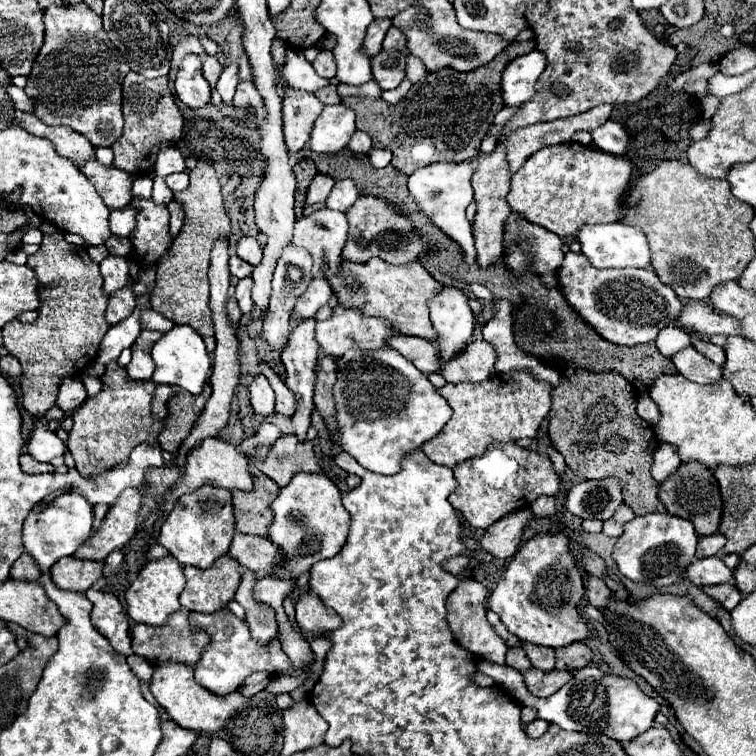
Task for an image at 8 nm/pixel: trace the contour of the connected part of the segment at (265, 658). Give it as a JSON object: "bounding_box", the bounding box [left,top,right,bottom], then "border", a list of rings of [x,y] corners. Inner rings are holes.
{"bounding_box":[189,608,305,696],"border":[[[221,608],[213,614],[199,614],[199,612],[191,612],[189,614],[189,622],[193,630],[203,630],[209,634],[211,642],[207,644],[205,652],[201,654],[199,662],[193,666],[195,668],[195,680],[211,690],[213,694],[219,696],[227,696],[231,692],[235,692],[241,682],[253,674],[253,672],[269,672],[269,674],[291,674],[291,676],[299,676],[305,668],[301,670],[293,670],[287,656],[281,650],[279,638],[275,638],[275,642],[271,642],[269,646],[259,646],[251,640],[249,636],[249,628],[245,620],[239,620],[237,616],[233,616],[227,608]]]}

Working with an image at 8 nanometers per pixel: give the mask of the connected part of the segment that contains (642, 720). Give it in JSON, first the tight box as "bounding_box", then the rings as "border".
{"bounding_box":[477,660,659,744],"border":[[[479,660],[477,670],[491,676],[503,688],[513,690],[515,698],[523,706],[531,706],[537,710],[537,718],[557,724],[563,730],[575,730],[575,732],[585,732],[585,734],[595,734],[595,732],[605,734],[621,744],[627,744],[633,738],[637,738],[639,734],[647,732],[653,726],[655,714],[659,710],[659,704],[653,698],[649,698],[647,694],[643,694],[641,688],[633,680],[619,678],[613,674],[603,674],[593,664],[577,670],[575,676],[571,678],[571,682],[567,682],[567,686],[563,686],[559,692],[555,692],[549,698],[531,696],[531,692],[525,688],[523,674],[517,672],[515,668]]]}

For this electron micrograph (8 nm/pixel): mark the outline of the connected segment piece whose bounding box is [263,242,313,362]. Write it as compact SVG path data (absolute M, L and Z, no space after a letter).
M293 242L287 244L283 248L283 254L279 256L279 262L275 266L275 272L273 272L273 296L271 296L271 302L269 302L269 308L263 316L263 334L265 334L265 340L269 344L269 348L273 350L273 362L281 362L279 358L279 352L287 346L287 336L289 336L289 316L291 316L291 310L293 310L293 304L295 304L295 298L301 296L309 282L311 282L311 254L307 254L307 250L299 250L299 246L295 246Z

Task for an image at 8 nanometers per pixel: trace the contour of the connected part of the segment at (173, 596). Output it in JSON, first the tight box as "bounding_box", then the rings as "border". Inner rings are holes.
{"bounding_box":[125,556,185,626],"border":[[[173,556],[155,560],[155,562],[147,562],[147,566],[143,566],[135,574],[135,578],[131,580],[131,584],[125,590],[125,602],[127,602],[129,618],[133,618],[139,624],[147,624],[147,626],[167,624],[167,618],[181,608],[179,594],[181,594],[183,586],[185,586],[183,568]]]}

